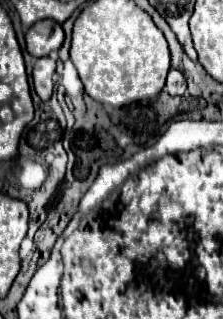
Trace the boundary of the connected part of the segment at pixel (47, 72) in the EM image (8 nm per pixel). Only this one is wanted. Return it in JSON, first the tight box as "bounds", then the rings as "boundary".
{"bounds":[33,57,55,101],"boundary":[[[49,57],[37,59],[33,67],[33,87],[35,87],[35,93],[41,97],[41,101],[51,99],[51,93],[55,87],[53,75],[55,75],[55,61]]]}

